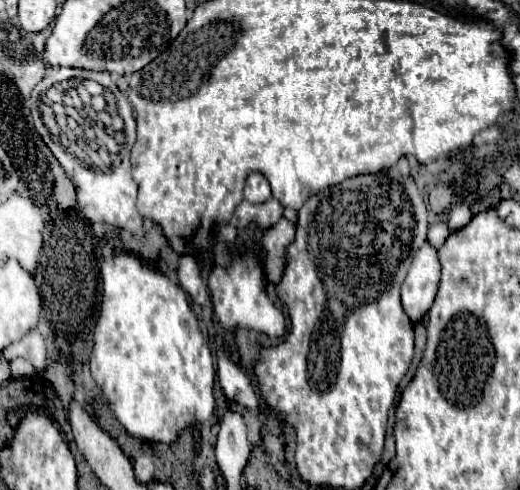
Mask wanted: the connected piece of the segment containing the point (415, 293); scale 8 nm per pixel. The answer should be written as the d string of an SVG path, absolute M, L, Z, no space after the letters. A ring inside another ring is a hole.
M425 243L413 257L411 269L401 287L403 311L413 323L417 323L425 311L433 305L437 285L441 277L441 265L437 259L437 249L431 243Z

